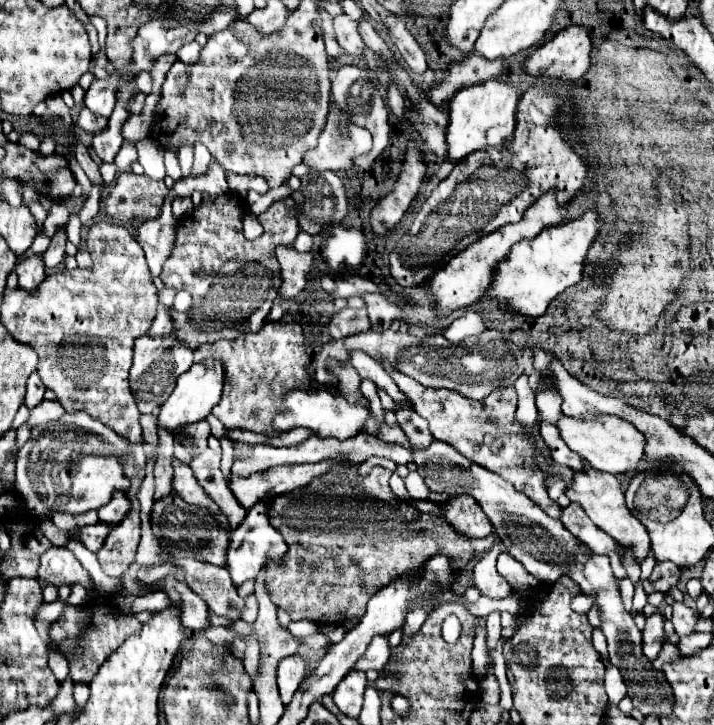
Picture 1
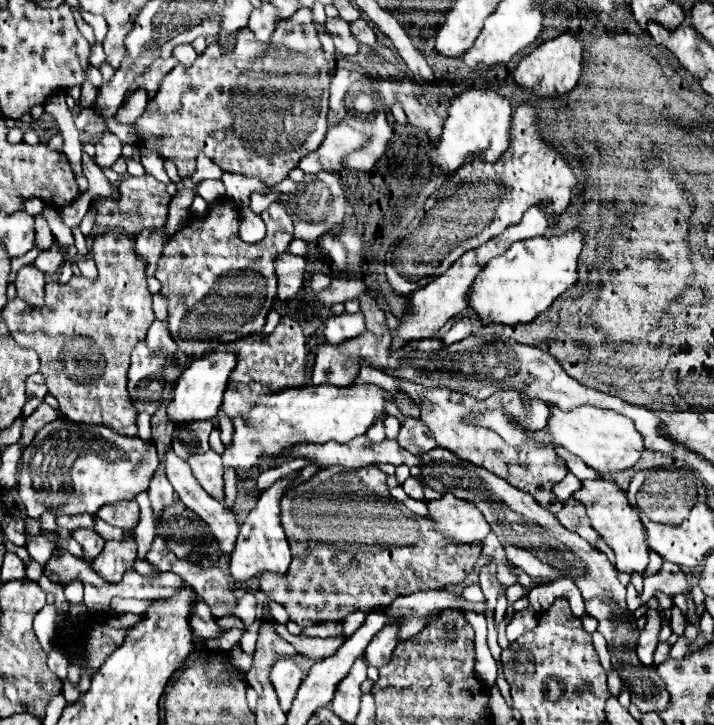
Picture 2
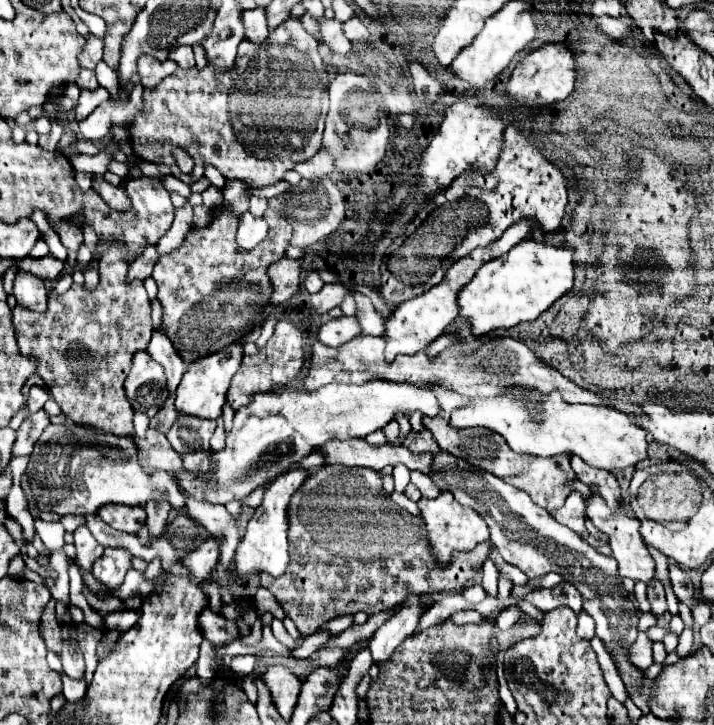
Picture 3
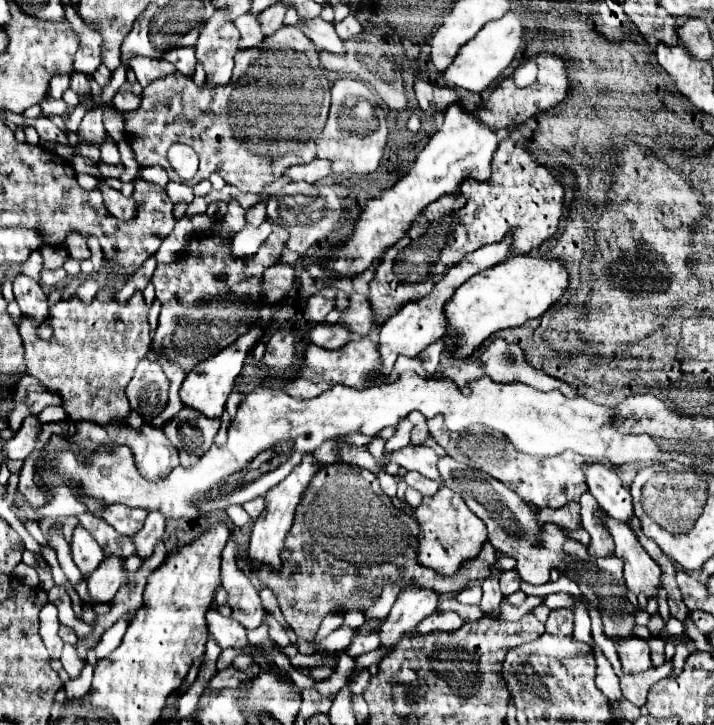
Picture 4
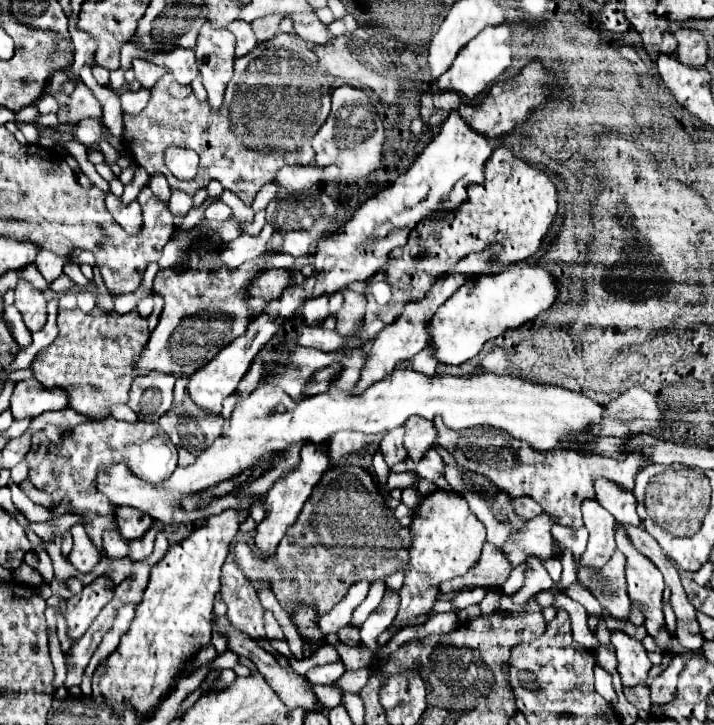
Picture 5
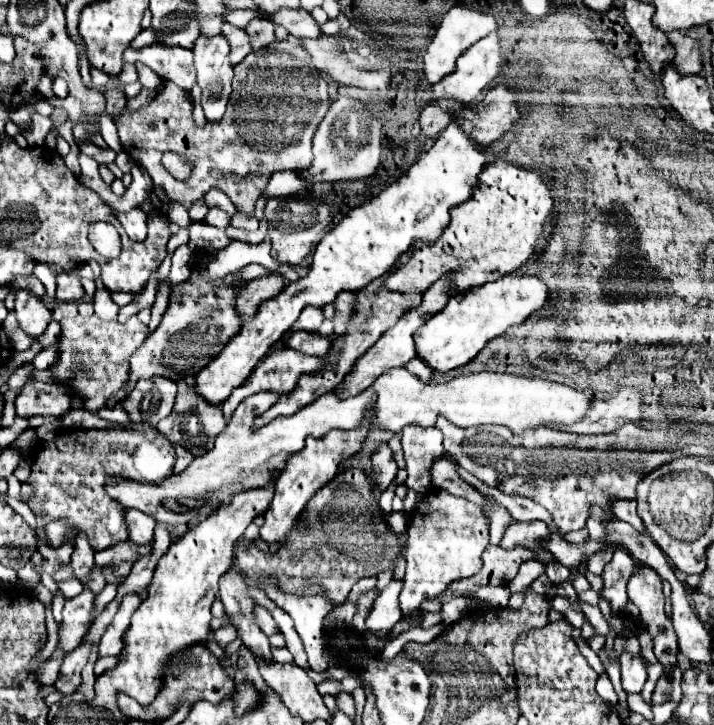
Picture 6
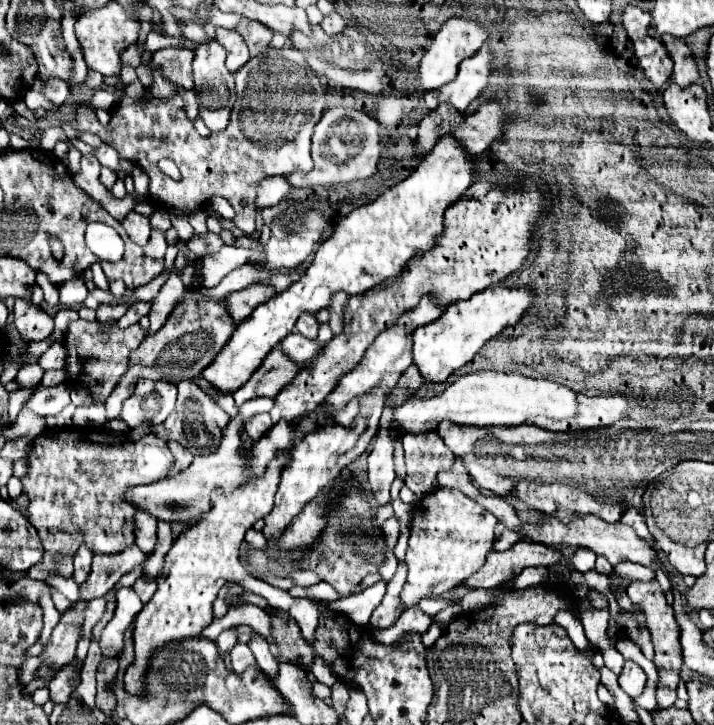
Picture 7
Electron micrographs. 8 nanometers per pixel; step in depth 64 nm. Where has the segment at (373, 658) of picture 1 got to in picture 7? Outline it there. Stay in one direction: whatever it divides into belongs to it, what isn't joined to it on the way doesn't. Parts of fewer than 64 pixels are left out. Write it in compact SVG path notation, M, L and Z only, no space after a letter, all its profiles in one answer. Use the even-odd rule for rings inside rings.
M438 488L428 494L422 500L422 514L420 508L414 506L406 550L408 580L400 594L404 608L416 606L422 598L440 596L476 574L486 560L486 552L490 552L494 544L494 524L496 518L486 508L462 496L462 492L448 488Z

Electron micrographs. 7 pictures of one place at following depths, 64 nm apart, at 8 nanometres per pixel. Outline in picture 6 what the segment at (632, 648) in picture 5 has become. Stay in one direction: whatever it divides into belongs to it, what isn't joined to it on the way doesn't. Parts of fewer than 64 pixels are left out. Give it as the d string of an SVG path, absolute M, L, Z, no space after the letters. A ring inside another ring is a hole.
M578 601L578 604L580 604L580 608L582 608L586 619L589 621L594 631L599 635L607 636L609 633L609 626L604 619L599 607L582 603L580 601ZM624 650L620 654L620 668L622 668L622 688L626 692L640 692L648 676L646 674L648 662L640 654Z

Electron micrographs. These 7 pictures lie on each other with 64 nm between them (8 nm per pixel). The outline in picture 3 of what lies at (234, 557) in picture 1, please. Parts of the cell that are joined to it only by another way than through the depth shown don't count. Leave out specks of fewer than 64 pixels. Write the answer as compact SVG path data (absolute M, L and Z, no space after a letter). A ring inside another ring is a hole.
M290 470L282 474L266 492L262 504L256 508L254 516L250 518L246 526L246 534L240 540L234 556L234 572L240 578L246 578L250 574L260 574L268 572L272 576L282 576L288 568L290 554L288 554L288 540L286 540L286 530L288 530L288 520L286 520L286 506L290 496L300 488L300 484L306 480L306 470Z

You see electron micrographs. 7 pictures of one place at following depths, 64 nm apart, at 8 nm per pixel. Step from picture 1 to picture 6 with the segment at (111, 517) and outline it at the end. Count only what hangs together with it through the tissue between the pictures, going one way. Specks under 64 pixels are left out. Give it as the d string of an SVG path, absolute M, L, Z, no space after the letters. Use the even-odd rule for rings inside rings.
M126 510L124 520L126 520L128 536L132 542L136 544L152 542L154 526L156 526L156 520L152 516L146 516L144 512L138 512L138 510Z

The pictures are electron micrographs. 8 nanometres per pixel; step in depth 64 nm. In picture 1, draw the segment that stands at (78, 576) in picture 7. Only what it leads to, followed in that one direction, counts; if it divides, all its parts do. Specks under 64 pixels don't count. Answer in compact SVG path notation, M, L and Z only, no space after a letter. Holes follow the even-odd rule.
M96 522L96 524L90 524L90 526L82 526L82 530L80 530L80 542L88 550L98 552L100 546L102 546L102 542L106 540L110 528L112 528L112 524L108 524L108 522Z

